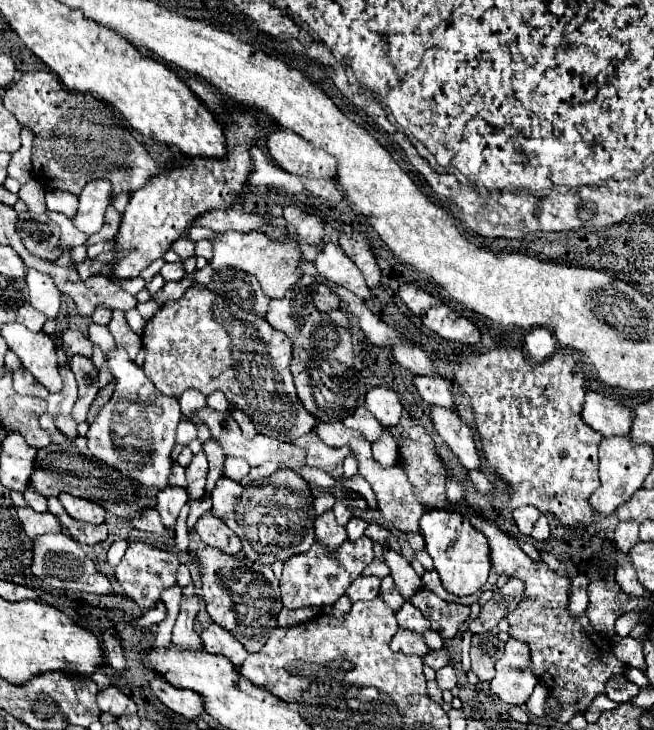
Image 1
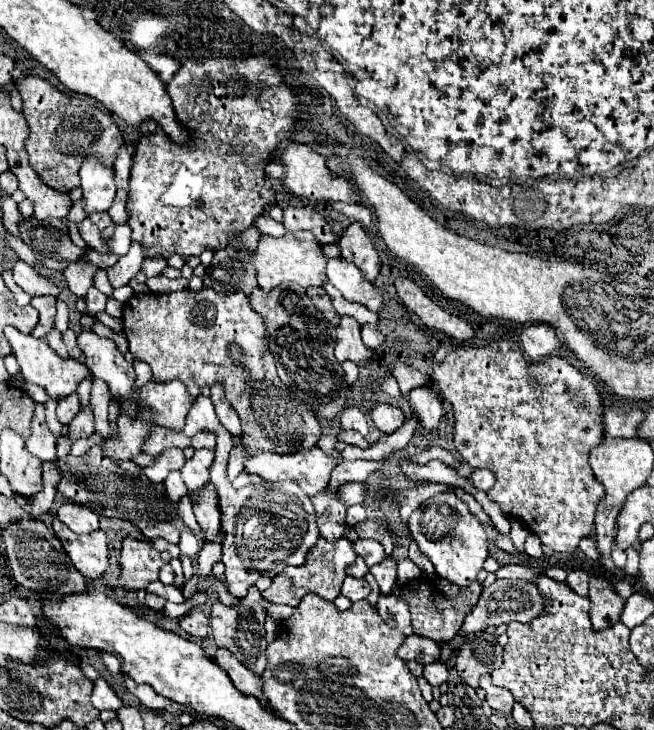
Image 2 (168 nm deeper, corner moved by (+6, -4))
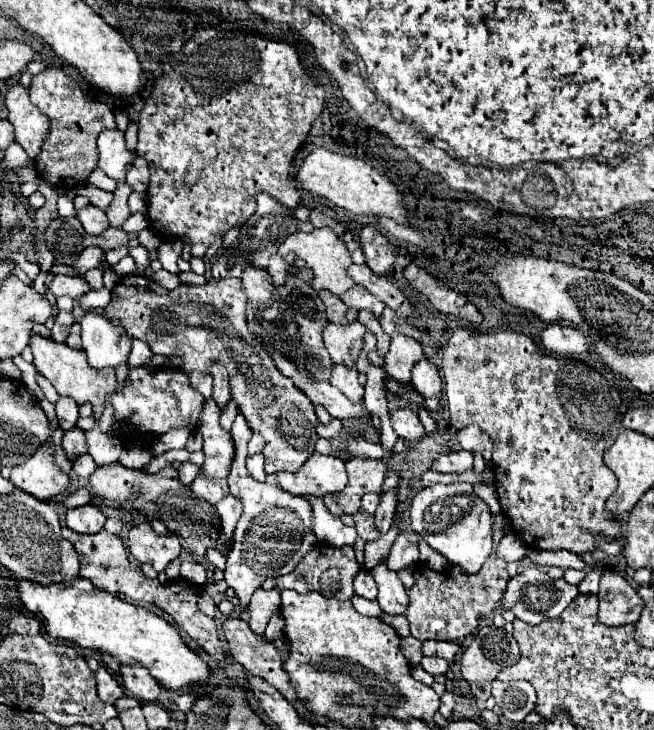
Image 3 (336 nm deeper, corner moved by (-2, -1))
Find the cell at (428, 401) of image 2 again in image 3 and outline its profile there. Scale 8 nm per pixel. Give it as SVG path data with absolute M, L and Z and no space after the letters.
M423 360L419 362L415 368L413 368L413 378L411 378L411 384L413 388L423 394L425 398L441 398L441 378L439 378L439 372L437 368L429 362L429 360Z

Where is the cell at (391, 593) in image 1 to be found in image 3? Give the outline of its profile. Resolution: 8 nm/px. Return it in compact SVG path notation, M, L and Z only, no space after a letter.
M399 534L397 540L395 540L393 546L391 546L391 552L389 552L385 564L387 564L389 570L397 572L397 570L407 568L407 566L413 564L413 562L419 562L419 550L417 550L417 544L409 542L409 538L405 538L403 534Z

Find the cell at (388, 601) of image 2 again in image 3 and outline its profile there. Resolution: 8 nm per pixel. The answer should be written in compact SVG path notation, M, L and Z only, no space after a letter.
M379 564L371 570L371 576L379 588L377 602L379 602L381 610L387 614L393 614L393 616L405 614L405 610L409 606L409 596L407 596L405 586L397 578L397 574L391 572L385 564Z

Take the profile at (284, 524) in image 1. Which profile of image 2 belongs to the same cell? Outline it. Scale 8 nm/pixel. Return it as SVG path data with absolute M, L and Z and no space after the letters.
M219 427L215 435L217 447L211 467L211 483L219 491L221 525L225 529L225 583L231 595L243 599L259 577L275 577L289 565L301 565L307 551L317 543L319 529L311 499L301 493L299 485L293 481L259 483L257 487L233 489L231 481L227 479L227 461L233 449L233 435L225 427Z

